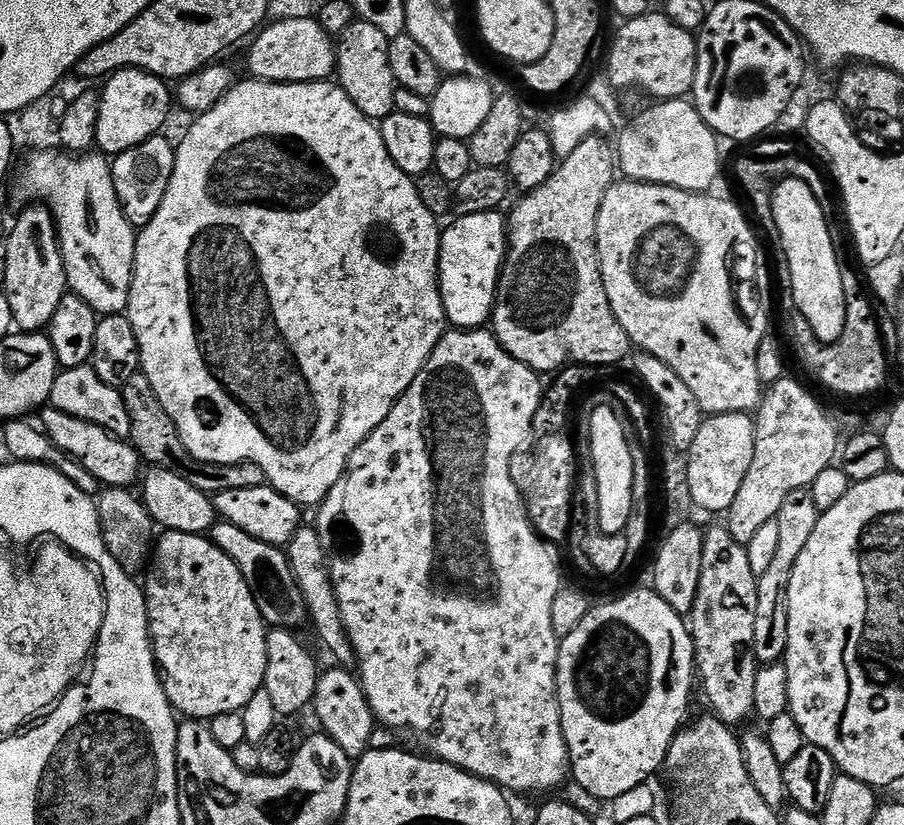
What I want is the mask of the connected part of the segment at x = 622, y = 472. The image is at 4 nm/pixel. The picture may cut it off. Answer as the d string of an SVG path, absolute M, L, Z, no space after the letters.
M600 402L600 405L593 410L592 417L588 420L586 439L590 442L590 450L594 458L594 478L598 482L598 526L606 534L622 534L626 530L626 522L630 522L634 490L634 461L630 459L630 450L626 446L622 425L618 423L618 414L614 414L614 410L606 402Z

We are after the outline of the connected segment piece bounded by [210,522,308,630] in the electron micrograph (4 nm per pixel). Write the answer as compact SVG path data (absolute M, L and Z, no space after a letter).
M217 522L211 530L210 539L218 550L222 550L222 554L226 554L226 558L234 562L234 566L238 566L242 578L246 578L265 624L289 630L300 630L303 624L305 627L308 607L302 598L302 590L298 590L298 582L294 578L294 570L290 570L288 553L284 548L258 542L258 538L250 538L246 530L238 530L238 526L227 522Z

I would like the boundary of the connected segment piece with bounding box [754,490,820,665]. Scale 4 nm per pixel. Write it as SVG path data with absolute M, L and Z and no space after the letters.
M811 491L792 492L786 502L782 502L782 510L778 510L779 541L778 551L766 574L758 577L758 614L754 622L754 650L757 661L761 665L778 664L784 659L786 638L788 637L788 591L790 590L790 574L794 574L794 562L802 555L806 542L810 542L810 534L814 534L814 526L818 526L820 511L814 506Z

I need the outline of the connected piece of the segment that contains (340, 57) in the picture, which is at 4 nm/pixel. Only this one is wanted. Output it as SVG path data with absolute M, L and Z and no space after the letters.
M357 18L350 26L346 26L336 44L335 79L350 102L354 102L354 106L358 106L358 110L362 110L362 114L373 122L385 120L396 111L394 94L398 85L390 70L388 42L389 38L378 27Z

